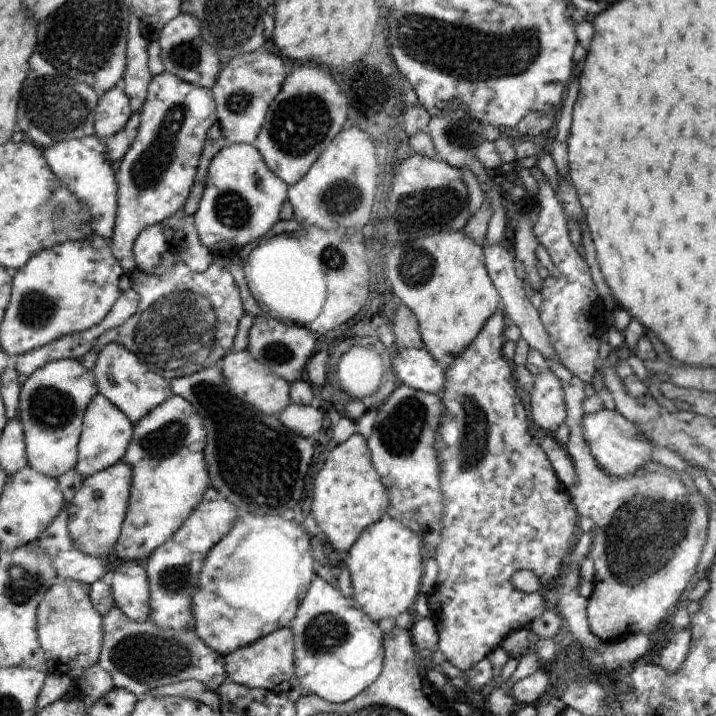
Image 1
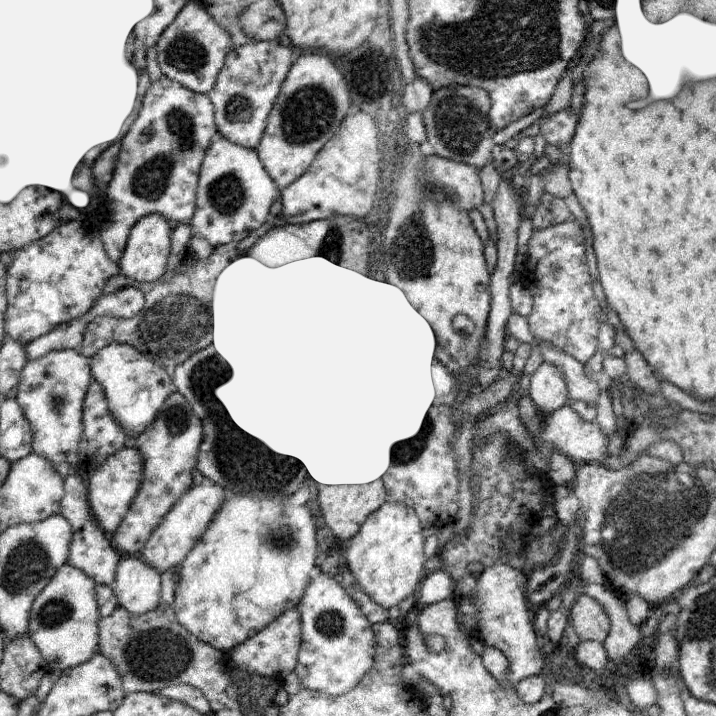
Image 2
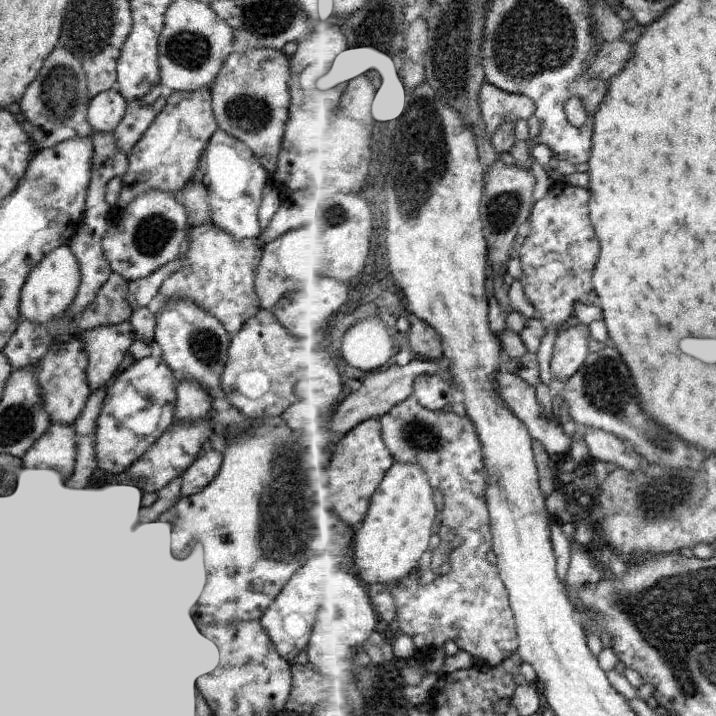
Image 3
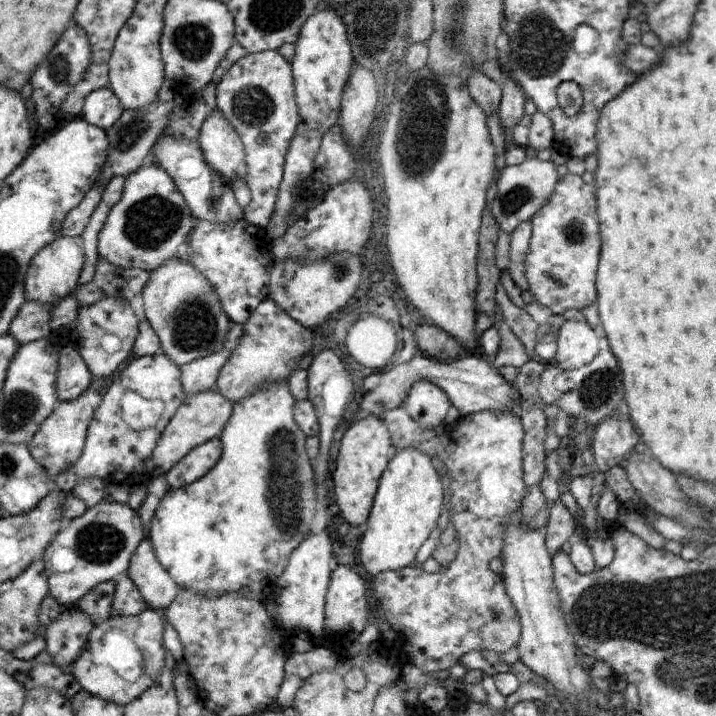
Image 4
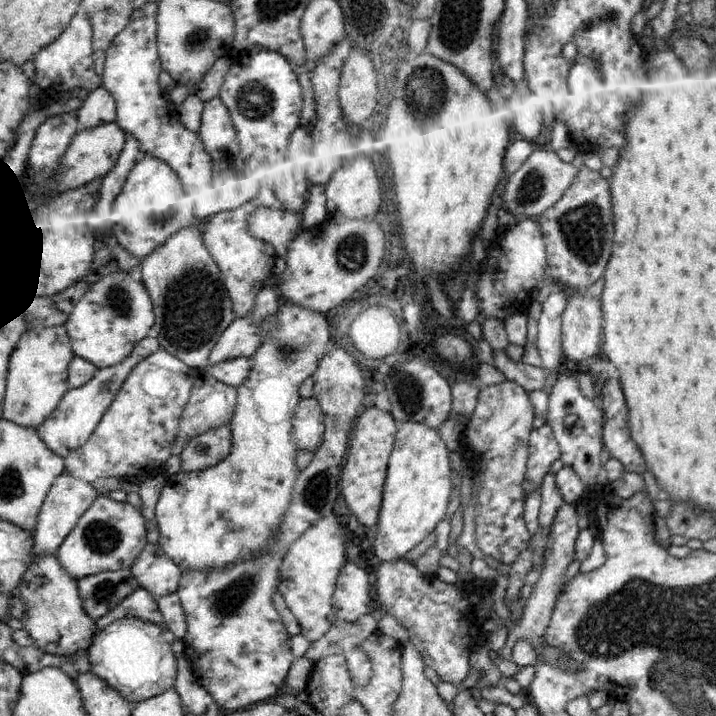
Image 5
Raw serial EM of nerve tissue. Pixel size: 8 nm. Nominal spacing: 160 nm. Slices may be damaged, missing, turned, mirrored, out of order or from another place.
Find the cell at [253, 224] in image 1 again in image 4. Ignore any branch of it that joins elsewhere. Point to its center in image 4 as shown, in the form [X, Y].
[224, 150]

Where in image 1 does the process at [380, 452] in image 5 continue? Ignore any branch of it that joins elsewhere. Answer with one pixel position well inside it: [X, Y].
[348, 497]

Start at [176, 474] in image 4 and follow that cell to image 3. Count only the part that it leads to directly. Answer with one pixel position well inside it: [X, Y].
[206, 468]

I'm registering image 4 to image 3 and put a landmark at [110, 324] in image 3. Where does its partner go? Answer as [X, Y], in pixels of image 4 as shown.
[110, 320]

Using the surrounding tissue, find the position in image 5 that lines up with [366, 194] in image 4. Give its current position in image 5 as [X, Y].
[371, 193]

